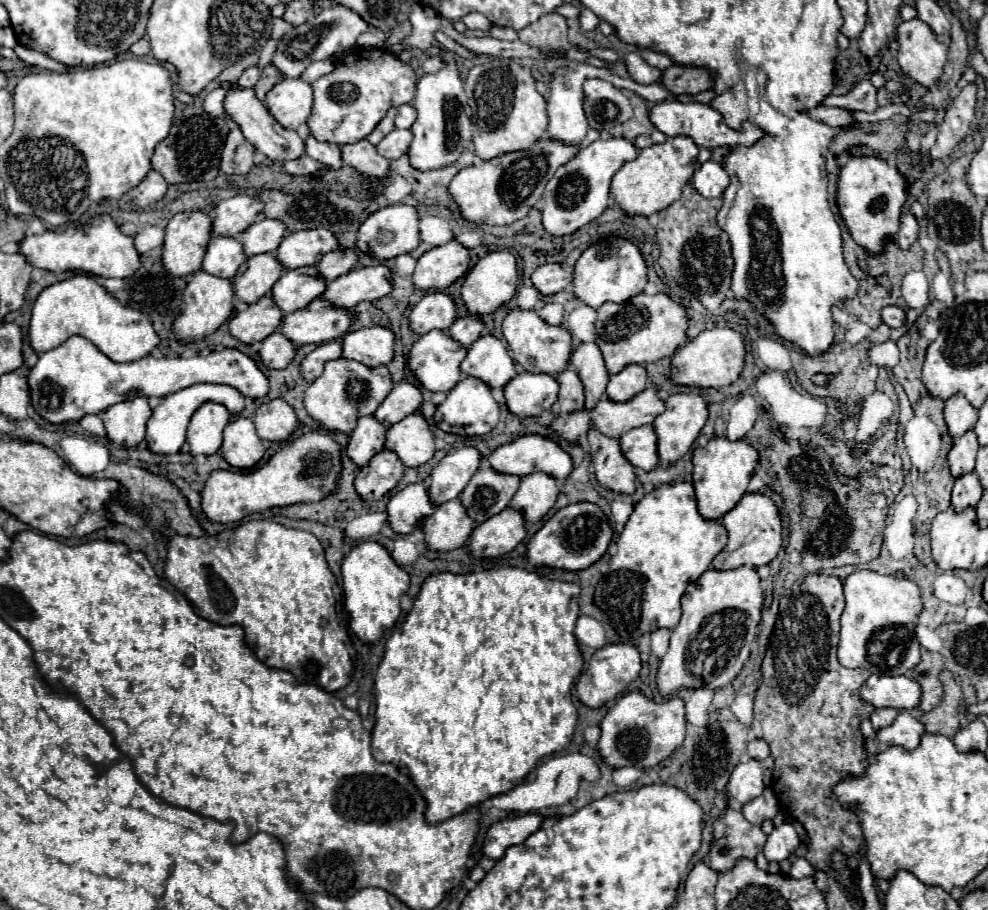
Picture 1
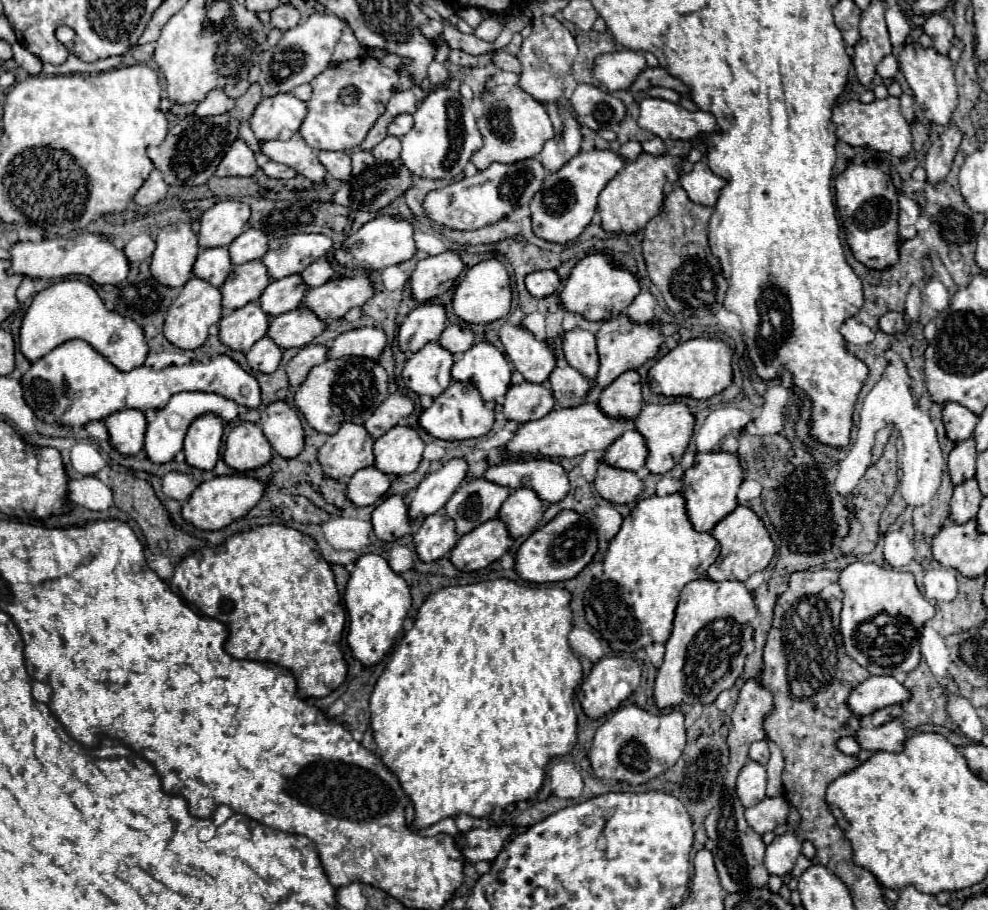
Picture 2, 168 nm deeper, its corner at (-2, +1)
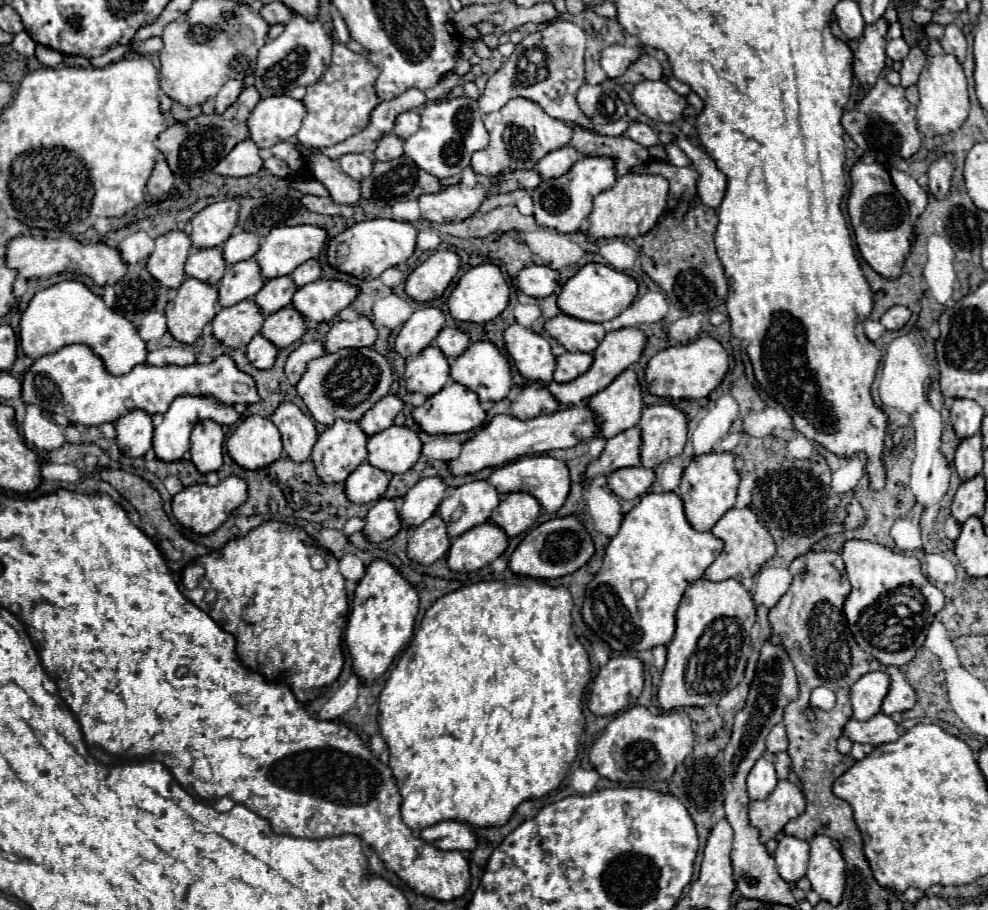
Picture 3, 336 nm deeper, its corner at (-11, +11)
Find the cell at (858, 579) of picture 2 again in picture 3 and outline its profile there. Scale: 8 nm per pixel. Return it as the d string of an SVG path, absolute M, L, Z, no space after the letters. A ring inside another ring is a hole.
M861 539L845 541L841 549L841 557L845 561L845 573L851 583L851 591L843 605L847 623L859 623L859 615L863 615L863 611L867 611L867 607L871 607L871 603L875 603L879 595L883 595L883 591L895 591L895 587L919 587L919 591L923 591L923 603L927 603L927 615L935 615L937 611L943 609L945 595L941 593L941 589L931 585L929 579L923 575L917 557L897 553L885 545L873 541L861 541Z

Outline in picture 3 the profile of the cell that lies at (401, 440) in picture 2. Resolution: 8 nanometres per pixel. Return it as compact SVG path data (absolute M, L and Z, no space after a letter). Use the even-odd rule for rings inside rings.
M391 425L389 429L367 439L367 463L391 475L405 473L417 463L421 447L423 445L415 431Z

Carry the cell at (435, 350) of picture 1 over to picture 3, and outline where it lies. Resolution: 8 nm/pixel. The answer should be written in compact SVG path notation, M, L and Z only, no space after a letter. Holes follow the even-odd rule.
M435 345L407 359L405 367L407 391L431 397L437 391L441 391L447 381L449 381L449 361Z

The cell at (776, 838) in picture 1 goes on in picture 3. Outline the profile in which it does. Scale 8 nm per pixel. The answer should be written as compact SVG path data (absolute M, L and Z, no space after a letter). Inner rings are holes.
M785 835L775 851L775 867L777 873L787 883L797 883L807 873L807 861L809 861L809 847L807 841L795 839Z

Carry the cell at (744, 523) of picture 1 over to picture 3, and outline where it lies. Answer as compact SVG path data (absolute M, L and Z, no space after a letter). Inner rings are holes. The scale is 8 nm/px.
M749 507L743 509L729 509L711 529L711 533L723 541L721 555L707 567L705 579L709 581L725 581L725 579L751 579L759 567L775 555L775 541L771 539L769 531L757 521L755 513Z

